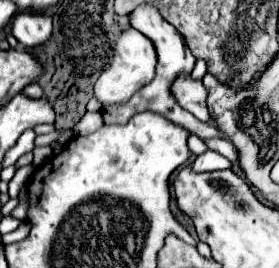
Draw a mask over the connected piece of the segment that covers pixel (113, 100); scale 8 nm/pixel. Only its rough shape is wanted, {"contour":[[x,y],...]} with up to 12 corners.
{"contour":[[134,28],[114,46],[94,96],[124,104],[156,76],[156,48]]}

